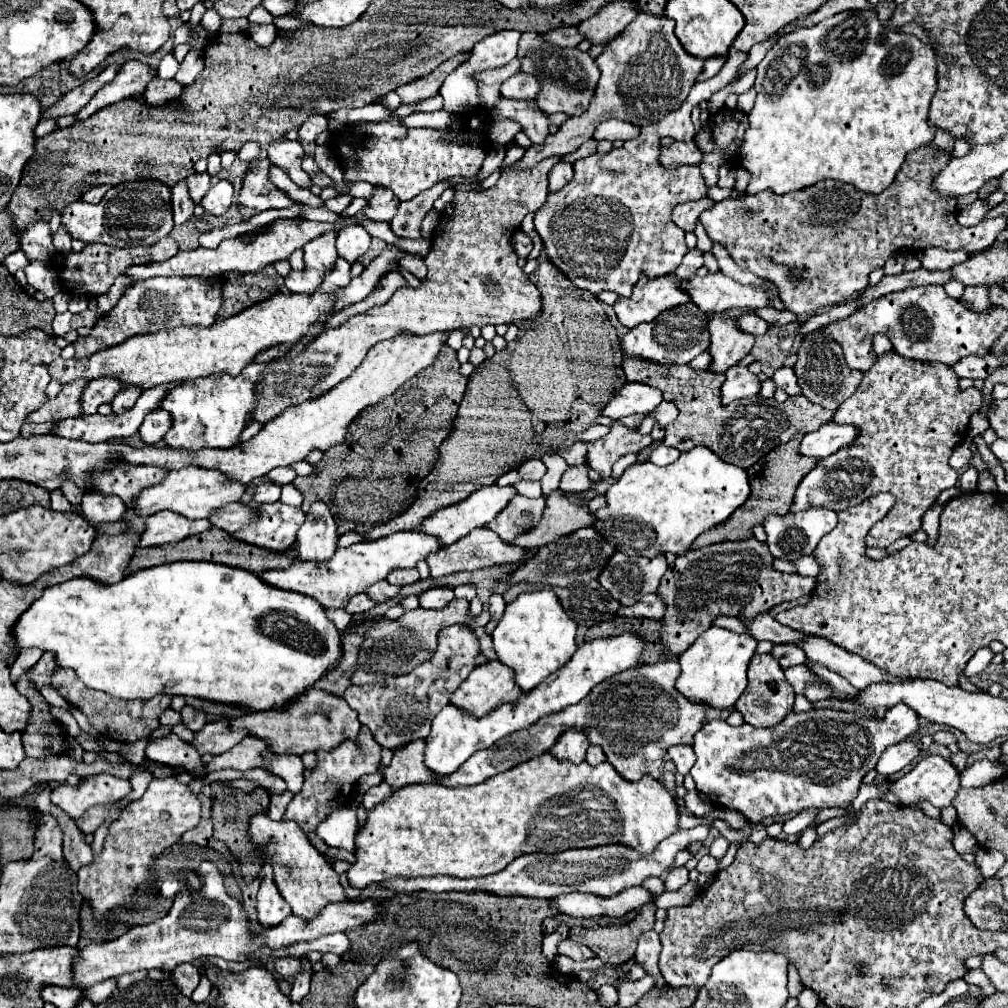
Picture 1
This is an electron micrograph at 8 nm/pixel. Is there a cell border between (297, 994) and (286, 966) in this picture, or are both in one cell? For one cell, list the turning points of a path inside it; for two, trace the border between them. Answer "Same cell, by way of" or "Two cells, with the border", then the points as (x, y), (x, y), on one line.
Two cells, with the border (291, 981), (296, 976), (299, 976), (299, 973), (302, 973), (302, 965), (300, 959)

